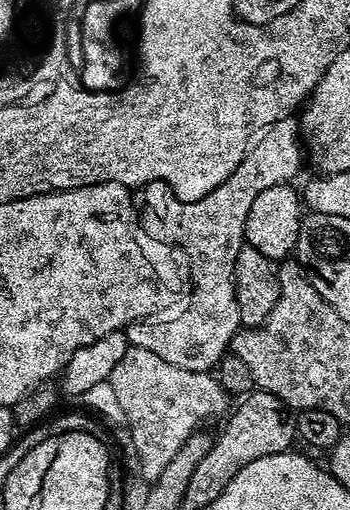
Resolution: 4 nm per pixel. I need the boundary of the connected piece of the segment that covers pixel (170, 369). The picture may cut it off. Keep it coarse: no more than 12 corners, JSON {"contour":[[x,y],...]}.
{"contour":[[127,346],[108,382],[150,481],[225,416],[213,374]]}

